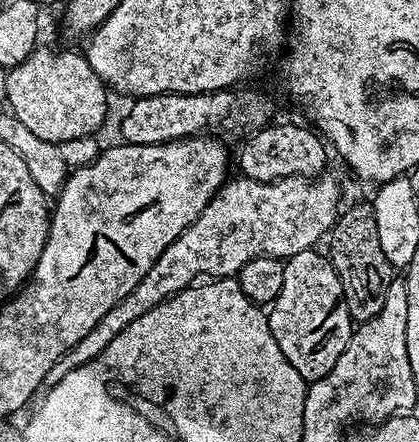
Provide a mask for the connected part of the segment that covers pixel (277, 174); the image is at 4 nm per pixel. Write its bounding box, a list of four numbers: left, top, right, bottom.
[239,123,329,183]

